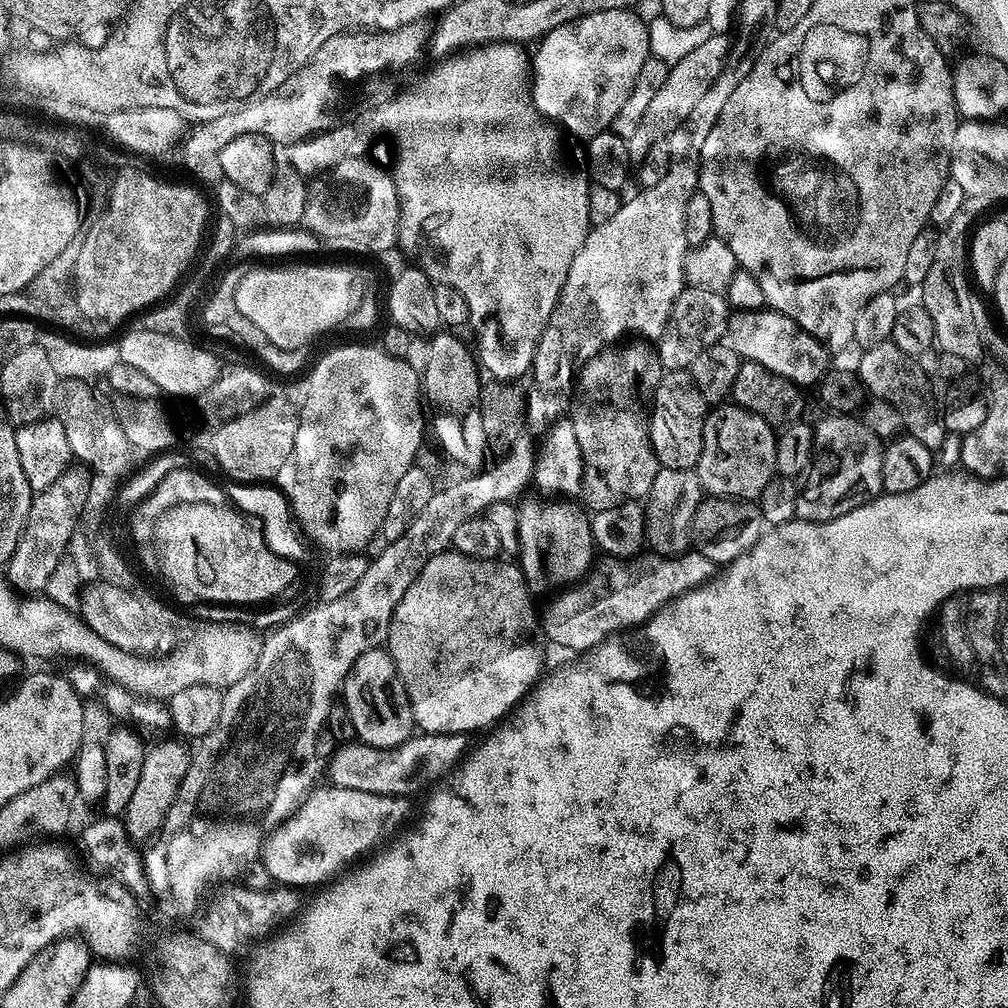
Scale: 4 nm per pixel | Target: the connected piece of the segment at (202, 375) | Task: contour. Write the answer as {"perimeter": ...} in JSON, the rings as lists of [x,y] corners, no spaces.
{"perimeter":[[[133,327],[120,340],[119,363],[134,366],[134,370],[142,370],[150,382],[168,396],[189,396],[195,398],[203,394],[222,373],[222,363],[212,352],[191,344],[188,338],[154,334],[154,330],[142,330]]]}

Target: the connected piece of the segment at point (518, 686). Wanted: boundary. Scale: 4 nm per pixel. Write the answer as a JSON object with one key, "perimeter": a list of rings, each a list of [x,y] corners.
{"perimeter":[[[455,550],[439,552],[437,556],[430,557],[422,566],[422,570],[410,582],[406,594],[402,594],[402,602],[392,615],[392,621],[388,627],[388,638],[386,650],[392,656],[397,674],[404,684],[408,695],[408,705],[412,708],[412,718],[415,727],[421,733],[432,733],[434,735],[455,736],[476,732],[479,728],[488,727],[499,716],[506,712],[511,713],[514,705],[529,691],[530,686],[535,685],[541,679],[540,652],[536,649],[536,636],[538,640],[538,608],[532,605],[534,599],[524,575],[520,572],[519,563],[503,564],[503,559],[479,560],[478,558],[466,558],[466,554]]]}

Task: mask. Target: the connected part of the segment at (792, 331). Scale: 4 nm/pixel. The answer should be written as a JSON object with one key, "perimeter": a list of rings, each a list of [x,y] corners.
{"perimeter":[[[733,311],[728,318],[728,336],[731,347],[735,348],[736,353],[745,361],[766,366],[766,370],[786,378],[797,386],[818,383],[828,368],[830,353],[827,347],[781,312]]]}

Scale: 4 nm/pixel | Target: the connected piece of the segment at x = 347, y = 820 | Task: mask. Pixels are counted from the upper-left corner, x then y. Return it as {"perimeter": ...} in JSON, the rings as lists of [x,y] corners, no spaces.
{"perimeter":[[[327,786],[313,787],[300,803],[299,808],[276,828],[267,833],[266,839],[258,853],[259,859],[264,859],[264,868],[276,879],[280,886],[291,886],[296,890],[308,888],[311,884],[324,886],[337,874],[343,873],[351,860],[359,858],[363,852],[368,852],[380,840],[388,820],[396,824],[408,812],[408,800],[378,793],[363,793],[362,790],[352,790]]]}

